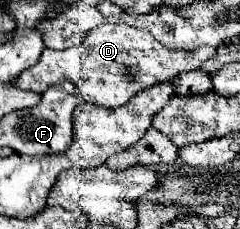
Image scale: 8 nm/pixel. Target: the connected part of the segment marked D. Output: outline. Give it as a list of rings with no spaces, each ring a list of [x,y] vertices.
[[[103,23],[87,33],[87,39],[73,49],[43,49],[41,59],[35,63],[35,67],[29,67],[23,71],[21,77],[17,77],[17,87],[43,93],[53,83],[61,81],[73,81],[81,103],[93,103],[101,107],[123,107],[133,99],[139,91],[149,89],[153,83],[163,83],[181,71],[199,69],[207,59],[211,59],[217,53],[215,47],[199,47],[195,51],[173,51],[163,47],[153,39],[153,35],[145,29],[129,27],[123,23]]]

